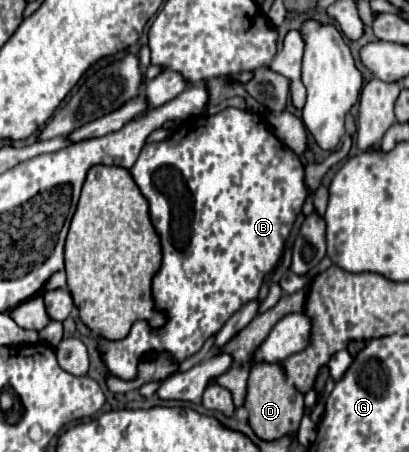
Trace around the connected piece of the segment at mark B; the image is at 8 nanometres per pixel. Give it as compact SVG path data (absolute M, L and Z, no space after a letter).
M228 107L216 115L200 115L196 117L196 123L184 123L180 127L180 131L172 133L168 139L164 141L152 141L152 143L146 143L144 149L140 151L140 157L138 161L132 165L130 169L136 185L140 187L142 195L148 199L150 203L150 219L152 219L152 225L156 229L156 235L160 237L160 247L162 247L162 265L158 269L158 273L154 275L152 279L152 299L154 299L154 309L164 313L166 317L166 323L162 327L152 327L148 321L136 321L130 329L130 333L120 339L120 341L108 341L108 339L98 339L98 353L100 353L100 359L102 363L108 367L108 371L114 375L114 377L120 377L124 381L132 381L138 377L138 363L142 361L142 357L150 355L150 353L160 353L160 351L166 351L174 363L180 363L188 357L192 357L194 353L198 353L202 349L202 345L212 337L216 335L222 325L246 303L254 301L258 297L258 291L264 283L264 277L270 273L270 269L276 265L276 261L280 259L282 251L284 251L284 245L286 245L286 239L290 235L290 229L296 221L296 215L302 211L302 205L308 197L308 189L306 189L306 183L304 183L304 163L302 159L290 149L286 147L284 143L280 143L276 139L276 135L272 135L272 129L268 127L268 121L264 117L258 117L256 113L252 111L240 111L240 109L234 109L234 107Z

